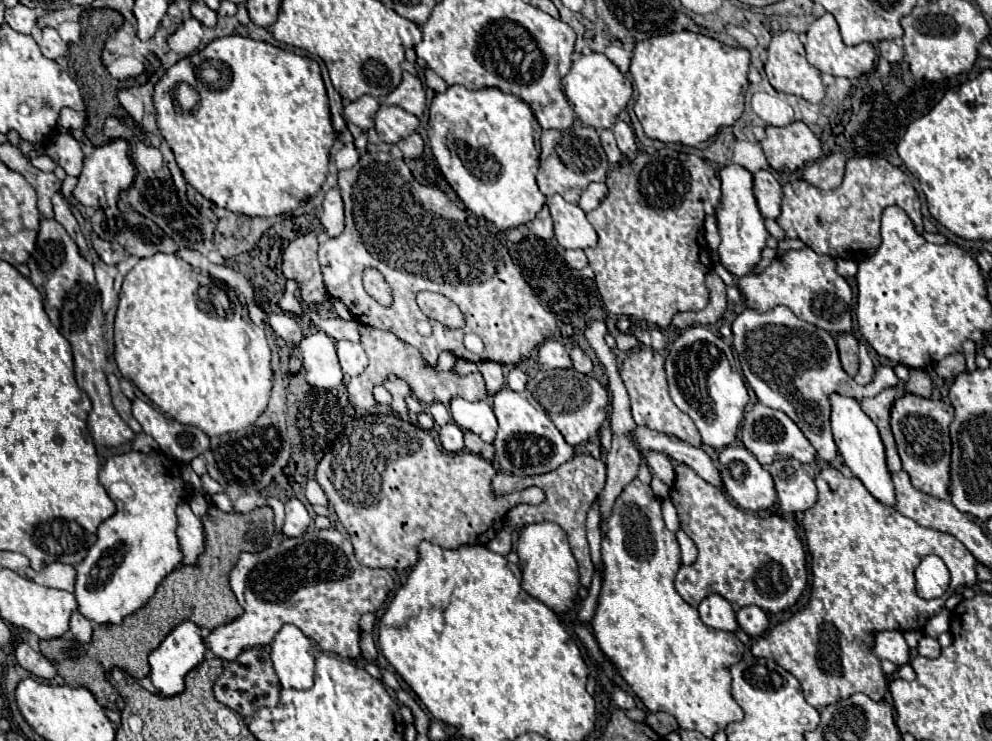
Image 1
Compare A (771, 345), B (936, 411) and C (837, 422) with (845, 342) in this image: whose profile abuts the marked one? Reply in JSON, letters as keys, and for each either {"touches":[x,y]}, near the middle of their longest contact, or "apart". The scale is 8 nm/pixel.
{"A":{"touches":[840,360]},"B":"apart","C":"apart"}

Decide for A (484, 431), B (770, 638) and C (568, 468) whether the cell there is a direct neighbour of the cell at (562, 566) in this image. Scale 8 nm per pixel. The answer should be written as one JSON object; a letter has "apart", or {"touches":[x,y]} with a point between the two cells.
{"A":"apart","B":"apart","C":{"touches":[567,540]}}

